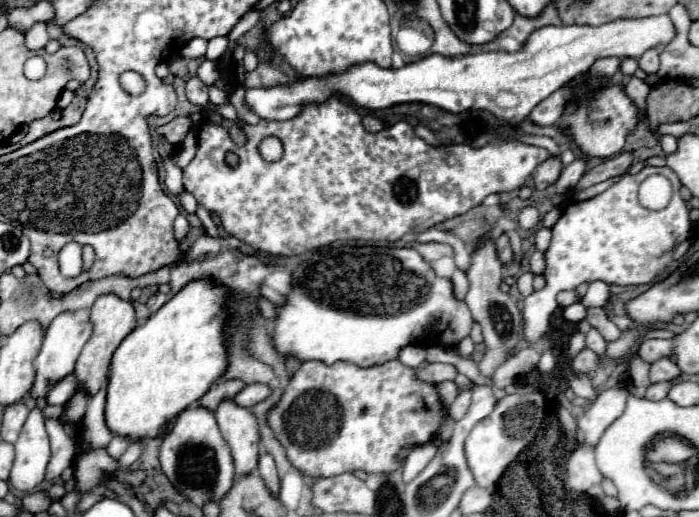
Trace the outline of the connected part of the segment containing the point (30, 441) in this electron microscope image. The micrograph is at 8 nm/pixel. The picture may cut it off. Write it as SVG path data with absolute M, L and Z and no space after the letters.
M34 407L28 421L14 443L16 459L10 471L10 483L20 491L32 491L44 481L44 471L50 461L50 439L44 429L44 415Z

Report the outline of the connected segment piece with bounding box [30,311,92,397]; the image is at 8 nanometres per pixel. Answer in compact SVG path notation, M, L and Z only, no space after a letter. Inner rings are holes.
M64 311L60 313L46 329L46 337L44 337L44 345L34 361L34 367L36 367L36 383L32 387L32 395L34 397L44 397L46 389L48 389L48 381L56 383L60 379L64 379L68 373L74 371L74 365L76 365L76 359L84 347L84 343L90 339L92 335L92 321L86 319L86 321L78 321L76 319L76 313L74 311Z

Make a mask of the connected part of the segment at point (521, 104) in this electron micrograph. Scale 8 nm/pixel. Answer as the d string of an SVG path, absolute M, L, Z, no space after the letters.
M668 15L644 17L636 21L612 21L598 27L562 25L542 27L534 31L528 43L516 51L482 51L462 57L430 55L422 57L402 69L380 69L372 63L356 65L342 75L328 77L300 77L290 85L278 85L272 89L246 89L248 105L262 119L292 119L306 103L324 103L334 93L344 93L360 107L386 109L398 103L426 103L450 113L462 113L468 109L488 109L504 121L522 121L530 111L576 73L592 67L600 57L634 57L644 51L668 45L674 37L674 25Z

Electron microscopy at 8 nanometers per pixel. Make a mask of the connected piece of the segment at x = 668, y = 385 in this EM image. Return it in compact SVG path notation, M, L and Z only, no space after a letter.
M662 381L662 383L652 383L648 389L646 389L646 399L664 399L668 395L668 391L672 389L672 381Z

